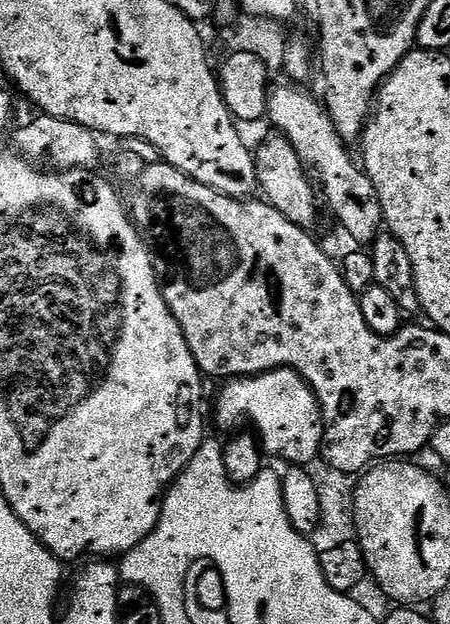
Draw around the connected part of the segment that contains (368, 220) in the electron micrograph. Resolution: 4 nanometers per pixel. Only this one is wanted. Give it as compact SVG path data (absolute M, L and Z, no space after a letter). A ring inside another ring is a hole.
M284 81L284 84L282 84L281 87L273 86L268 92L268 113L266 116L267 122L272 122L273 125L276 126L273 128L275 128L275 130L279 132L279 134L284 135L288 138L288 140L290 141L290 145L294 145L294 153L298 153L298 157L300 158L300 160L303 161L305 168L307 168L307 170L311 172L311 174L315 176L315 178L316 175L318 178L320 178L320 183L318 182L318 187L319 190L322 192L323 202L326 204L326 207L326 202L328 202L329 209L332 210L334 214L336 214L336 219L338 222L341 223L342 226L344 226L345 233L348 234L354 242L356 242L353 244L371 245L371 243L375 241L376 236L381 234L382 224L384 223L384 214L382 213L382 209L380 208L380 202L378 201L378 193L374 189L374 185L370 181L370 177L367 175L367 173L365 173L363 166L361 166L361 164L357 162L357 160L356 163L354 160L352 160L352 155L350 152L348 152L351 151L349 144L345 143L344 138L338 133L338 129L334 129L334 121L328 115L327 110L325 110L325 108L322 106L321 100L317 98L317 96L315 99L315 97L312 95L303 95L303 93L300 91L303 90L297 89L295 86L293 86L291 82L288 81Z

